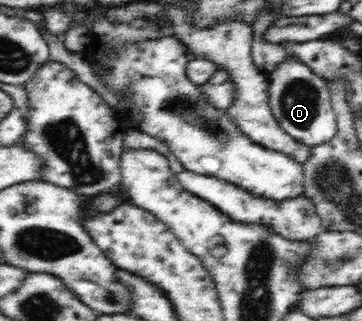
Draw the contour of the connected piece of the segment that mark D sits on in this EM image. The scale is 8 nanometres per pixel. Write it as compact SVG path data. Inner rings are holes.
M293 54L283 61L268 76L271 112L279 126L297 142L314 147L331 140L337 132L336 112L332 109L331 95L325 82L305 62Z

